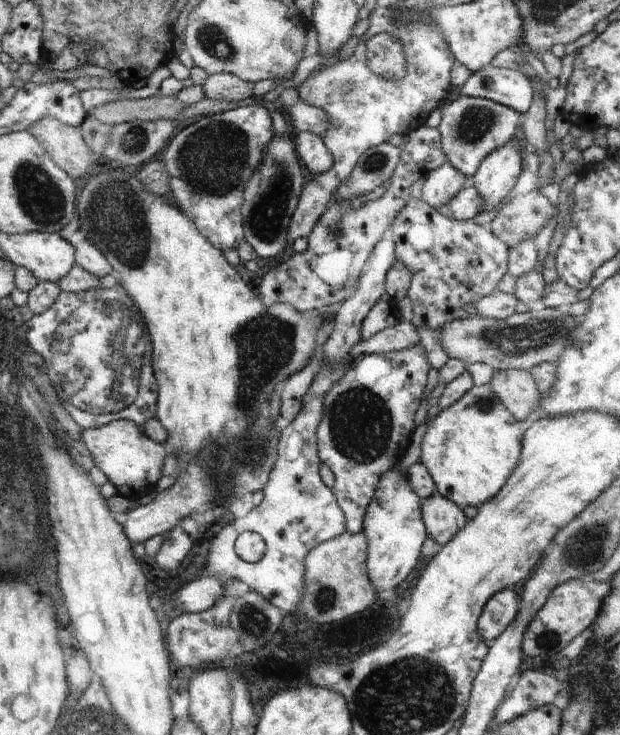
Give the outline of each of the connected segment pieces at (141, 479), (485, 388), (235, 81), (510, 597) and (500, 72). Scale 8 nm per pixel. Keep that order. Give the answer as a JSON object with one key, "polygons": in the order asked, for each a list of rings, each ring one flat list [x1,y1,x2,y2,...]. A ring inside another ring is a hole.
{"polygons":[[[116,419,101,427,84,429,82,440,92,454,95,466,106,474,108,480,117,488,118,494,131,501,143,502,147,495,155,490,156,482,162,476,164,458,169,450,165,445,147,437,135,422]],[[474,385,460,400,440,411,426,426,427,430,422,436,420,462,431,474,438,494,451,500,462,510,466,506,479,507,496,496,520,460,525,424,510,414,490,385]],[[214,73,208,77,202,88,204,89,205,98,236,103,255,96,253,86,254,83,240,80,233,74]],[[504,589,490,597,477,620,482,640,497,639,514,622,520,597,514,590]],[[486,66,474,72,464,83,462,95,467,97,480,97,494,100,498,104,505,104,514,109,516,113,526,113,532,104,532,83,522,72,500,67]]]}

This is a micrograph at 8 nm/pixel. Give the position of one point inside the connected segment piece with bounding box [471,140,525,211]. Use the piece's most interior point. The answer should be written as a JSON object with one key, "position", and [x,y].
{"position":[497,174]}

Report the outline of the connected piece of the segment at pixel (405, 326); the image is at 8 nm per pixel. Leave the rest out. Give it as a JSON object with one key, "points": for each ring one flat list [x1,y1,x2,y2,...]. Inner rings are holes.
{"points":[[400,318,397,325,381,330,370,340,361,340,354,346,352,354,359,358,371,354,398,352,414,345,420,345,417,328,411,322]]}

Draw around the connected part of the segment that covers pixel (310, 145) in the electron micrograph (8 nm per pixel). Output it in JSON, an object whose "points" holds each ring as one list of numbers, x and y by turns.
{"points":[[293,131,295,151,312,175,328,172,333,165,331,152,321,136,308,131]]}

